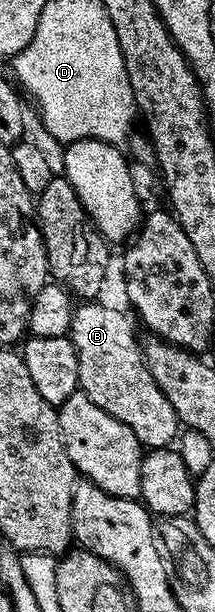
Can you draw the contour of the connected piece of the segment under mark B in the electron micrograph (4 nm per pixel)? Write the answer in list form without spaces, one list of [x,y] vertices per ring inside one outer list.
[[[101,301],[82,302],[74,310],[67,338],[73,342],[79,361],[80,390],[91,397],[99,409],[111,413],[115,421],[123,421],[123,425],[135,433],[142,448],[169,447],[178,438],[179,420],[175,409],[152,379],[142,344],[137,344],[137,335],[123,312],[104,307]]]

